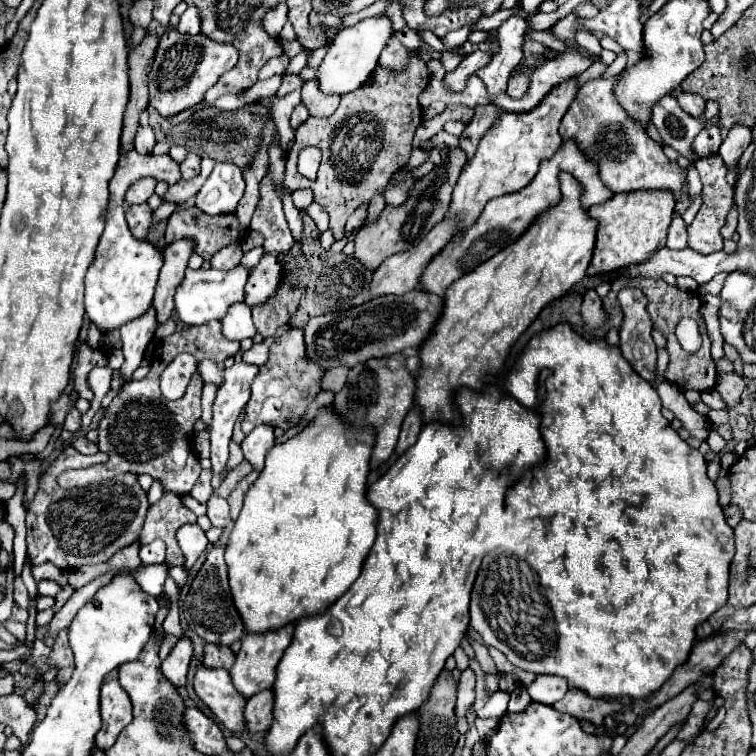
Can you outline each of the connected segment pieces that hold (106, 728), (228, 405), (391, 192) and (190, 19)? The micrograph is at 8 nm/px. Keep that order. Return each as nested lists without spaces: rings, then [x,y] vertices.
[[[108,679],[102,685],[102,727],[96,733],[98,749],[110,749],[120,731],[132,721],[132,703],[128,693],[116,679]]]
[[[236,361],[232,367],[224,369],[224,381],[218,385],[218,393],[212,405],[212,421],[208,425],[208,433],[210,433],[210,459],[212,459],[212,471],[214,471],[214,479],[212,485],[218,487],[222,483],[222,471],[226,467],[228,461],[228,443],[232,439],[232,429],[234,429],[234,421],[240,415],[242,407],[248,403],[250,399],[250,385],[256,379],[258,373],[258,365],[248,365],[244,361]]]
[[[406,169],[406,183],[396,185],[396,187],[388,187],[388,189],[386,189],[386,203],[388,203],[388,205],[400,205],[400,203],[406,199],[408,189],[410,189],[412,183],[414,183],[414,179],[410,177],[410,171]]]
[[[190,5],[184,15],[180,15],[180,23],[176,29],[180,33],[188,33],[188,35],[196,35],[200,31],[200,13],[194,5]]]

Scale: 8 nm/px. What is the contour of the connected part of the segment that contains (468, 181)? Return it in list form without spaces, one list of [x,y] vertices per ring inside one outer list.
[[[564,81],[564,85],[556,85],[556,89],[552,89],[552,93],[548,93],[548,97],[544,97],[544,101],[540,101],[540,105],[532,109],[532,113],[500,113],[496,123],[480,139],[474,157],[460,173],[460,179],[454,187],[452,205],[446,217],[454,217],[456,213],[460,215],[462,223],[458,225],[458,231],[474,223],[490,199],[506,193],[516,193],[526,187],[536,177],[540,163],[548,157],[554,157],[556,149],[560,149],[562,145],[558,133],[560,121],[576,99],[578,89],[580,87],[576,81]]]

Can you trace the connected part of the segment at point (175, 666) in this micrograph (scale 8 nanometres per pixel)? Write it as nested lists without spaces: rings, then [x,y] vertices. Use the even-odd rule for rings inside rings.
[[[182,635],[176,645],[172,647],[170,655],[162,661],[162,673],[176,685],[176,687],[184,687],[186,683],[186,675],[188,675],[188,665],[194,653],[194,645],[192,641]]]

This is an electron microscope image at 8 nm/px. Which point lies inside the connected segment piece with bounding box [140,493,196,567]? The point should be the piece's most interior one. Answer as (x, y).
(164, 518)

